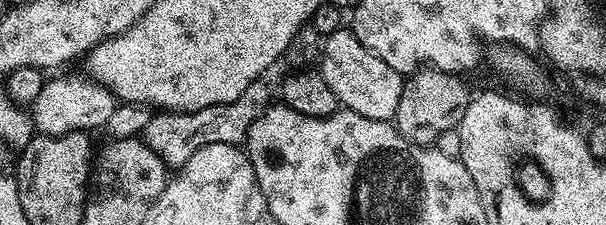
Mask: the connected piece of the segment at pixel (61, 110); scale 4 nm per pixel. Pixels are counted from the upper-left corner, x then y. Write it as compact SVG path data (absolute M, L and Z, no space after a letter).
M55 74L52 78L44 79L41 90L35 95L35 101L29 105L29 113L34 124L34 131L45 136L60 136L69 132L80 132L82 130L92 130L91 128L102 129L109 122L109 118L113 115L117 103L115 93L108 90L104 84L98 80L92 80L90 75L83 76L59 76L63 74Z

